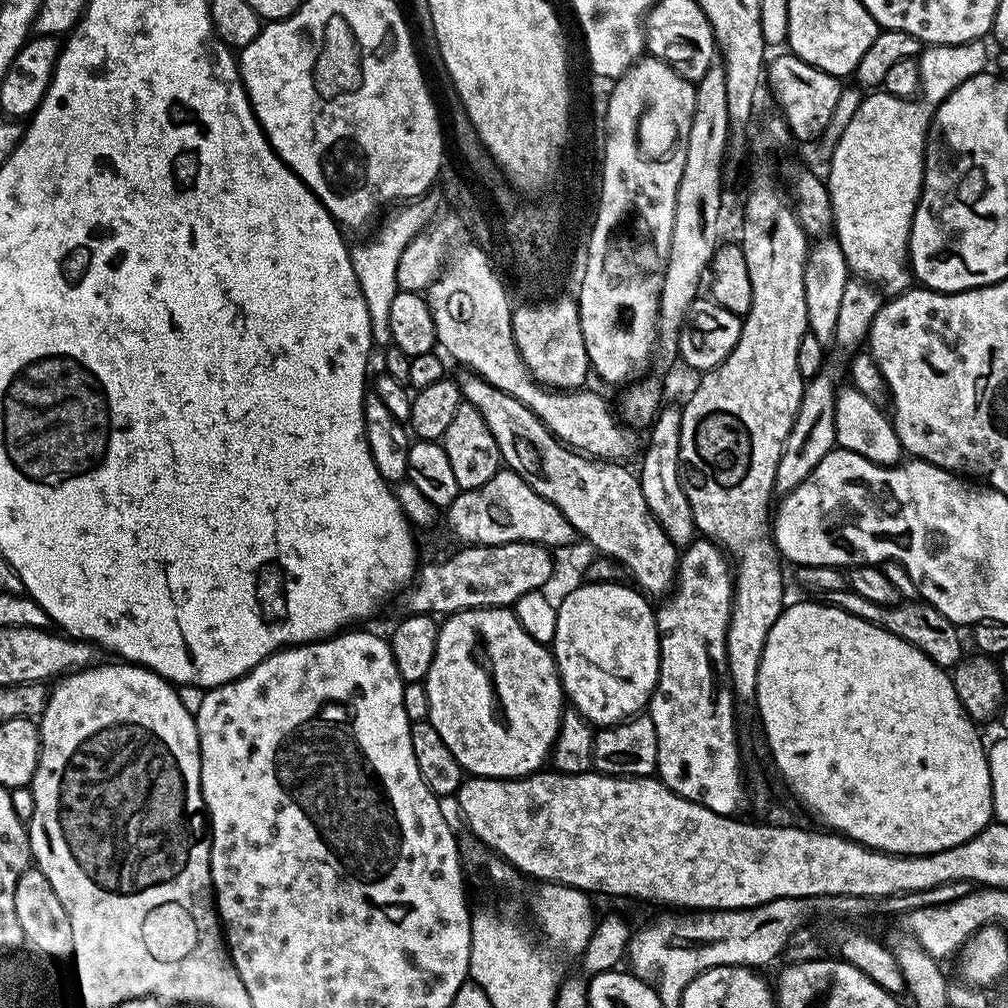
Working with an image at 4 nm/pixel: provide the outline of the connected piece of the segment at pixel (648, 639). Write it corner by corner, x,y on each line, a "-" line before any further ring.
584,582
580,588
566,596
557,612
557,630
550,643
550,651
556,657
556,669
560,671
560,685
564,688
567,703
581,712
593,726
611,726
621,723
645,711
646,705
651,701
652,691
656,688
656,679
660,673
660,636
656,632
656,613
649,597
635,587
627,588
623,582
591,583

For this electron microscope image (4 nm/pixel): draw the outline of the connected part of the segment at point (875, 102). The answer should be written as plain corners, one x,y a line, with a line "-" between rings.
971,40
970,42
962,42
961,44
934,44
925,47
918,57
918,63
920,65
920,90
918,98
903,100
883,90
869,91
867,95
861,99
854,118
850,118
850,126
846,126
846,130
842,130
842,138
838,138
838,142
830,149
832,161
828,164
826,183
828,185
828,193
830,194
830,202
832,203
834,238
842,246
842,254
848,263
849,273
855,274
857,277
875,284
877,288
883,290
885,293
899,294
901,292
907,292
914,280
908,259
908,239
910,238
910,230
912,229
914,210
918,206
920,191
924,185
924,143
928,140
928,126
932,122
932,114
954,89
962,86
962,82
981,75
981,73
987,69
984,68
988,64
988,48
986,45
987,43
985,43
984,40

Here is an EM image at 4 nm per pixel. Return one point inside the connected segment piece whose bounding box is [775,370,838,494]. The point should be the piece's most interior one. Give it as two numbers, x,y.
812,436

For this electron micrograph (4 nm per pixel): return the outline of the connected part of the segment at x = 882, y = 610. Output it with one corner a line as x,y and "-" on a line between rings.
849,589
842,591
826,591
822,594
823,601
838,608
845,609
864,621
884,628
888,633
910,642
922,650
936,665
952,668
963,659
964,650
960,642
957,625
950,622
936,607
921,600
906,600
898,605
882,606
880,603
869,602
866,598

